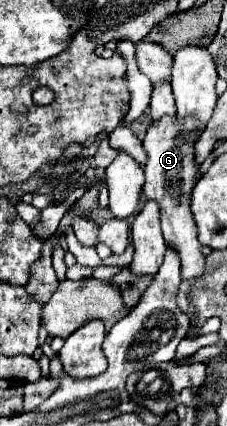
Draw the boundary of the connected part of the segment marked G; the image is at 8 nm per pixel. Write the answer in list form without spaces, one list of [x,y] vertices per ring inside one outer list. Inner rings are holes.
[[[164,115],[162,119],[154,121],[146,129],[144,137],[144,149],[148,153],[148,163],[146,163],[146,185],[144,193],[148,199],[154,199],[160,205],[162,213],[162,231],[166,245],[170,245],[182,263],[182,279],[184,281],[194,281],[204,275],[204,253],[202,245],[198,241],[198,229],[190,211],[190,199],[192,199],[192,189],[198,181],[198,165],[194,161],[194,143],[196,135],[202,133],[204,127],[196,117],[186,117],[180,121],[176,115]]]

